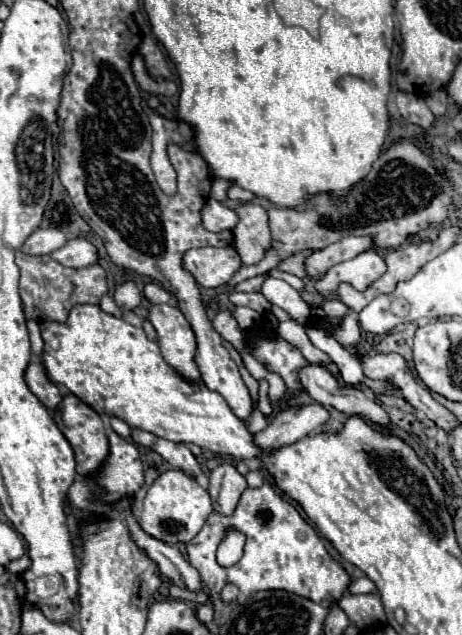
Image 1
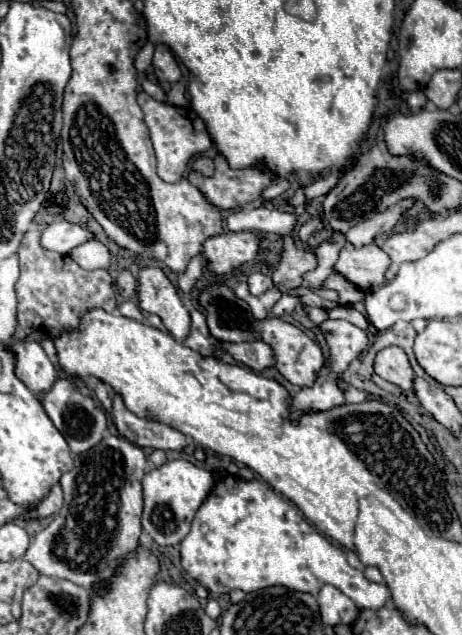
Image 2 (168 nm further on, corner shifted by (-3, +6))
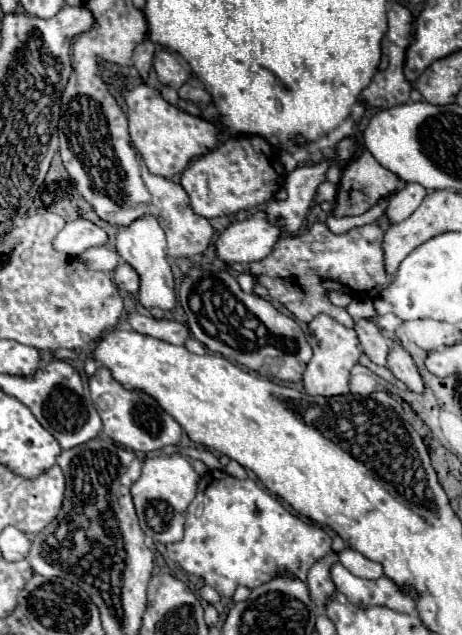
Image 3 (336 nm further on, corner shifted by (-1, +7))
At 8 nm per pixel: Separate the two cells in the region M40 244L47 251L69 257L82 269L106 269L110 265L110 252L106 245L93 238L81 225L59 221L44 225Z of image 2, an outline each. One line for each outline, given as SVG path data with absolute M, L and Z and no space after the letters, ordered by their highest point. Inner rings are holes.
M59 221L59 223L44 225L40 244L47 251L55 251L56 253L61 253L61 255L67 255L69 250L91 238L93 238L91 232L83 229L81 225Z
M91 238L69 250L69 257L86 270L106 269L110 265L108 248L96 238Z

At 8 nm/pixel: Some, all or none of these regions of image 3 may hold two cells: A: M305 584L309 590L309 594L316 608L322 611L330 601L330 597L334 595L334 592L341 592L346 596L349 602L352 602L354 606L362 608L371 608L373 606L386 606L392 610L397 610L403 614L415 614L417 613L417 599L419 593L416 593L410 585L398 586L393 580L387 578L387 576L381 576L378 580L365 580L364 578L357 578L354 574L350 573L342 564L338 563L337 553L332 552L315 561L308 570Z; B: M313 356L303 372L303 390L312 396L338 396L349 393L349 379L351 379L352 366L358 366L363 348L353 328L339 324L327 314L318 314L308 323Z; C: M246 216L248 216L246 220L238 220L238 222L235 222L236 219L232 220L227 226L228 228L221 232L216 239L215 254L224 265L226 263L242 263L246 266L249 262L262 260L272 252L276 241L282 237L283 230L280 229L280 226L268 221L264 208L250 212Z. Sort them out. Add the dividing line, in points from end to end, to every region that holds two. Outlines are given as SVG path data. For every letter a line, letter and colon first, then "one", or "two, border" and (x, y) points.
A: two, border (337, 562), (330, 569), (330, 577), (336, 590)
B: one
C: one

